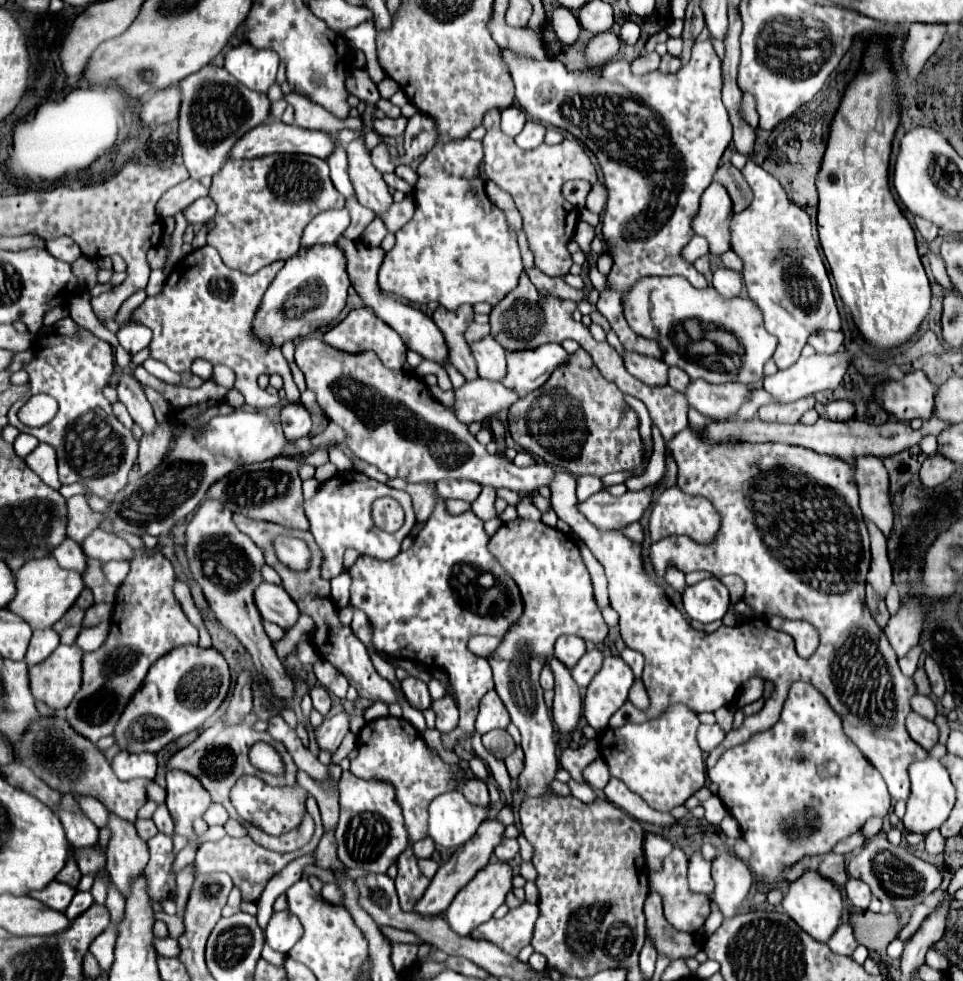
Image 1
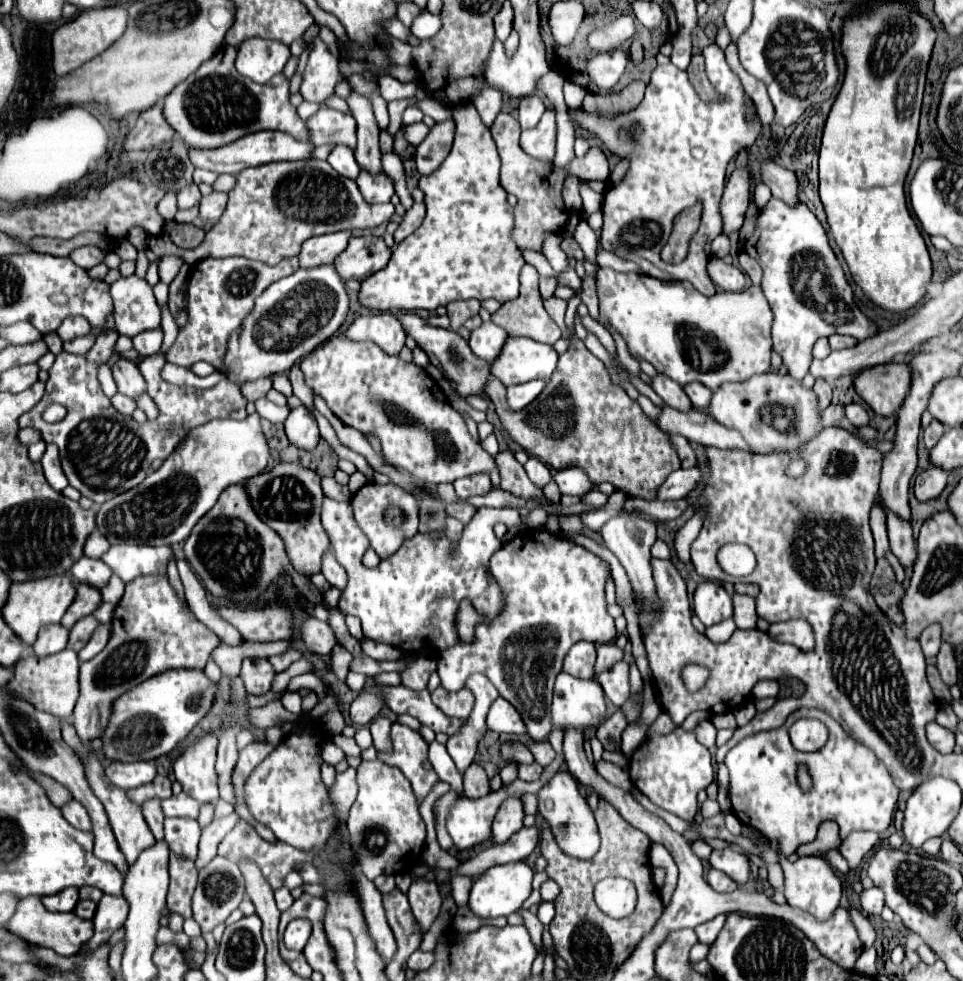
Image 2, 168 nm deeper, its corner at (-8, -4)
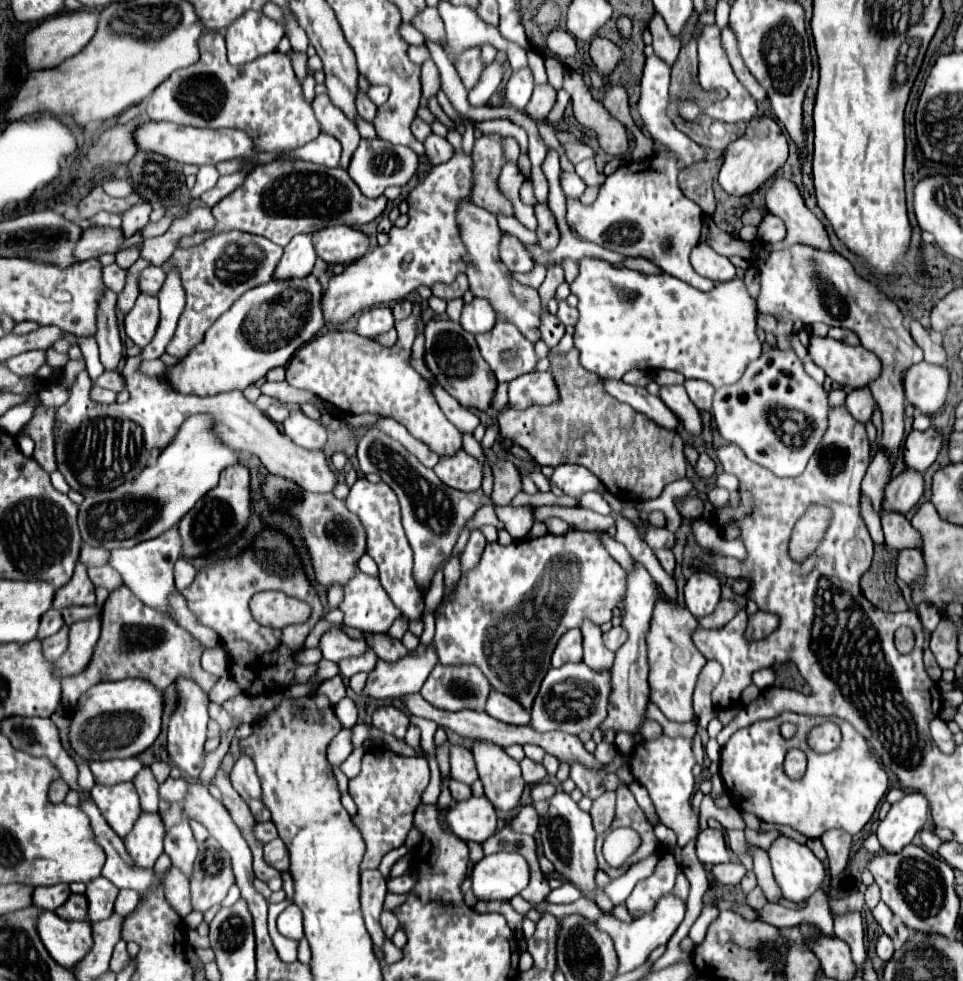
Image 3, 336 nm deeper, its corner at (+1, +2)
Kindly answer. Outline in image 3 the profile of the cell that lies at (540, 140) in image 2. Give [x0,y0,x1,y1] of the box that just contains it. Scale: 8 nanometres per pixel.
[525,83,557,121]

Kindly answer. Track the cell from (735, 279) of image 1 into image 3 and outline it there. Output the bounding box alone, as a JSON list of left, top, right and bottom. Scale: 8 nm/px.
[691,243,735,283]

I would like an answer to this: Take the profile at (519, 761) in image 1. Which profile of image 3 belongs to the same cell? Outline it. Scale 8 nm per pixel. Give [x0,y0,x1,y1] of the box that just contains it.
[521,757,547,785]

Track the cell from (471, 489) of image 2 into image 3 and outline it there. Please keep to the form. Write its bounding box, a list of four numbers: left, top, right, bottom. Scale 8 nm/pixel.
[433,449,483,491]

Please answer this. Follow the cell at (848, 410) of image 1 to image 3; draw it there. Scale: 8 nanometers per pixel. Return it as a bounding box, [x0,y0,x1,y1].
[845,389,875,423]

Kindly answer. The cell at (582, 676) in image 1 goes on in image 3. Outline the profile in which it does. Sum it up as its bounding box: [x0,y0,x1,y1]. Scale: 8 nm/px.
[603,627,627,651]

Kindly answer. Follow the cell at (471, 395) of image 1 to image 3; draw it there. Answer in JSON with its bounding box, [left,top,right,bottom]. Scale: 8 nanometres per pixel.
[509,371,559,409]

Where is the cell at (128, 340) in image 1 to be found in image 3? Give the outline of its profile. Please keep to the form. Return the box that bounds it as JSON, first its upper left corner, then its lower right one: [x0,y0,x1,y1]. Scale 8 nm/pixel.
[125,293,159,347]

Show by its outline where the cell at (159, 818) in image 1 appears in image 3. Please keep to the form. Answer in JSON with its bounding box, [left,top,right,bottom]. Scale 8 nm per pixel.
[165,817,197,877]

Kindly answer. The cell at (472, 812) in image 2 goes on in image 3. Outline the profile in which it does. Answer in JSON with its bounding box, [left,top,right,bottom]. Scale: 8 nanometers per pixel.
[447,797,497,843]

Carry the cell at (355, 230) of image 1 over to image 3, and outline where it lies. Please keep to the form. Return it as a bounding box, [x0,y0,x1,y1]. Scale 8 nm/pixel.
[349,139,419,197]

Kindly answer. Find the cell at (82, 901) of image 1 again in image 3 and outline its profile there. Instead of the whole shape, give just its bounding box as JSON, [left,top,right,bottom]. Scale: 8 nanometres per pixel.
[55,893,87,921]

